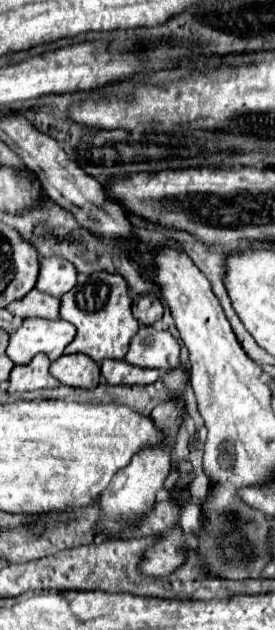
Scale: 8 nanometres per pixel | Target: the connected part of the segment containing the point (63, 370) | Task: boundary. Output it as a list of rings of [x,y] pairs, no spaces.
[[[63,354],[51,364],[51,374],[65,386],[97,388],[99,386],[99,364],[85,354]]]

